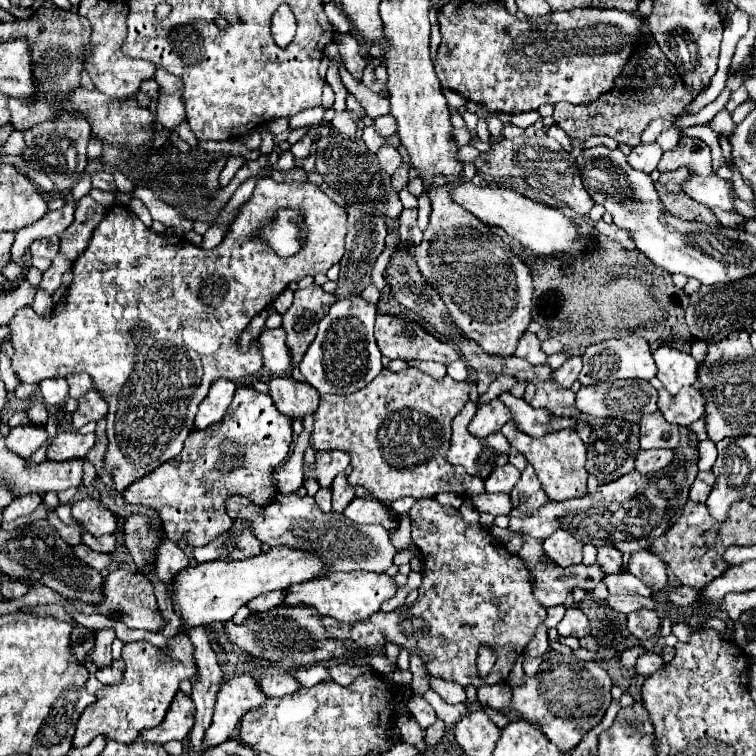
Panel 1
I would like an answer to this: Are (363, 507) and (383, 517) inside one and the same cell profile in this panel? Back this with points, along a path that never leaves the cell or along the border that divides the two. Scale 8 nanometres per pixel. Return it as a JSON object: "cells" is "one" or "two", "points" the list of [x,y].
{"cells":"one","points":[[374,507]]}

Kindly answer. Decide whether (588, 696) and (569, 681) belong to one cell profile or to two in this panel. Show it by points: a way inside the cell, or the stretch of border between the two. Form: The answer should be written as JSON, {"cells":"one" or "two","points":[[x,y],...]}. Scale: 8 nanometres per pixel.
{"cells":"one","points":[[578,688]]}

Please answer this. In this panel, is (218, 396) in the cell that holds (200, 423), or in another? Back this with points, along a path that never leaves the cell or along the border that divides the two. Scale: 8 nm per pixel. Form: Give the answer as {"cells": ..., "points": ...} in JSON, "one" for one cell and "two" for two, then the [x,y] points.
{"cells":"one","points":[[216,413]]}

